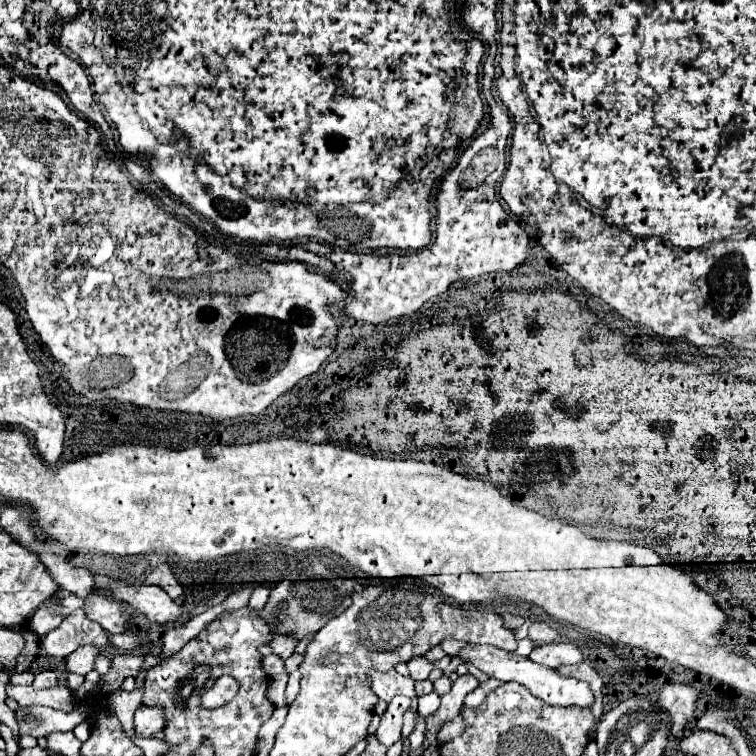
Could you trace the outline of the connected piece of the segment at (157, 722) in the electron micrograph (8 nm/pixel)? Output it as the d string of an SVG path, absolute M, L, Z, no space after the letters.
M137 708L135 730L141 736L151 736L153 732L163 730L163 710L159 710L159 708Z

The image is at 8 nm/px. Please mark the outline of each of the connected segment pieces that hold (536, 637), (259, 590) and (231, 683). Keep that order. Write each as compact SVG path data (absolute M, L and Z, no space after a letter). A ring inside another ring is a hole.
M535 622L529 626L529 638L539 646L539 644L551 644L557 640L557 632L549 628L545 622Z
M261 585L254 589L249 600L249 608L253 610L261 610L266 604L272 587Z
M219 678L219 682L215 682L215 686L201 696L203 706L205 708L219 708L235 696L235 690L239 690L239 684L233 678Z

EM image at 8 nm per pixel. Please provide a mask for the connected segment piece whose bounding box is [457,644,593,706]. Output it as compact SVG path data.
M467 644L465 648L461 648L461 652L457 656L461 658L461 662L473 664L489 678L497 678L499 682L517 682L517 684L525 686L533 696L541 698L543 702L547 702L551 706L589 706L593 702L593 692L587 682L559 676L557 670L547 670L545 666L539 666L539 664L531 662L529 658L517 656L515 652L507 652L507 650L501 650L495 646Z

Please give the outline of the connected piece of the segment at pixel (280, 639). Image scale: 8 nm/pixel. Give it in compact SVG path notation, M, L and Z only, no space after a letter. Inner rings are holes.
M275 636L275 638L269 642L271 652L273 652L275 656L283 658L283 660L287 660L287 658L293 654L295 646L297 646L297 640L291 638L291 636Z

